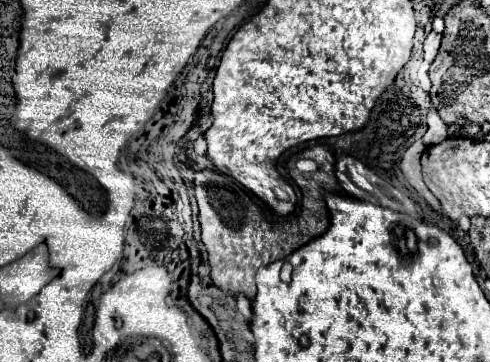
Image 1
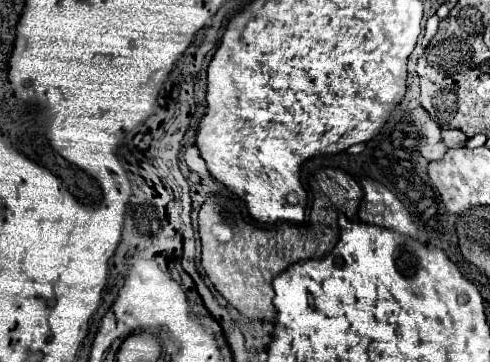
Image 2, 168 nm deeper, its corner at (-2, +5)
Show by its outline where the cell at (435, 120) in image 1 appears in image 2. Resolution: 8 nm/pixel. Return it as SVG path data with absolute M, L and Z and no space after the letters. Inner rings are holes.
M440 141L440 143L436 143L436 145L424 145L420 153L422 153L422 157L428 159L428 161L440 161L446 151L448 151L446 145Z

